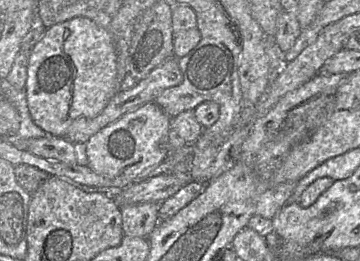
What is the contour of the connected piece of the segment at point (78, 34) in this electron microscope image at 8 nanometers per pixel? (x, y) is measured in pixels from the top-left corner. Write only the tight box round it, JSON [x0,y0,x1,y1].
[25,17,117,137]

